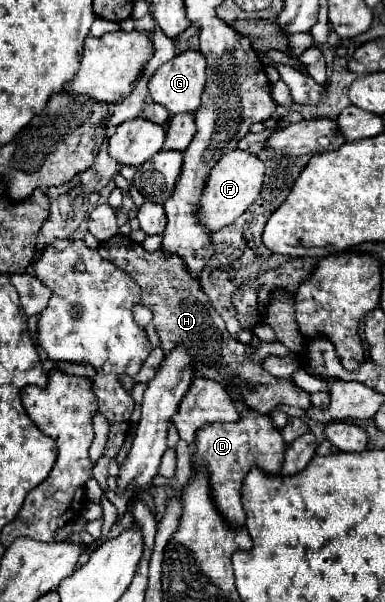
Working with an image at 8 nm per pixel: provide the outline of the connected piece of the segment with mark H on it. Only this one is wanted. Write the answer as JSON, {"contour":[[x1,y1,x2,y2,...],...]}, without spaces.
{"contour":[[115,235,109,241,103,241,97,251,107,261,113,261,119,269,131,275,141,287,141,303,153,313,153,325,165,355,171,353,171,349,175,347,185,347,193,359,195,375,213,379,223,387,237,387,243,401,259,413,271,413,277,405,293,405,301,409,311,407,307,391,297,389,293,381,271,377,261,367,265,357,285,356,290,353,289,349,279,341,259,341,259,345,253,347,237,339,231,339,231,335,225,329,225,321,219,313,215,313,199,281,189,273,181,257,171,255,163,249,147,253,141,243,131,241,127,235]]}

